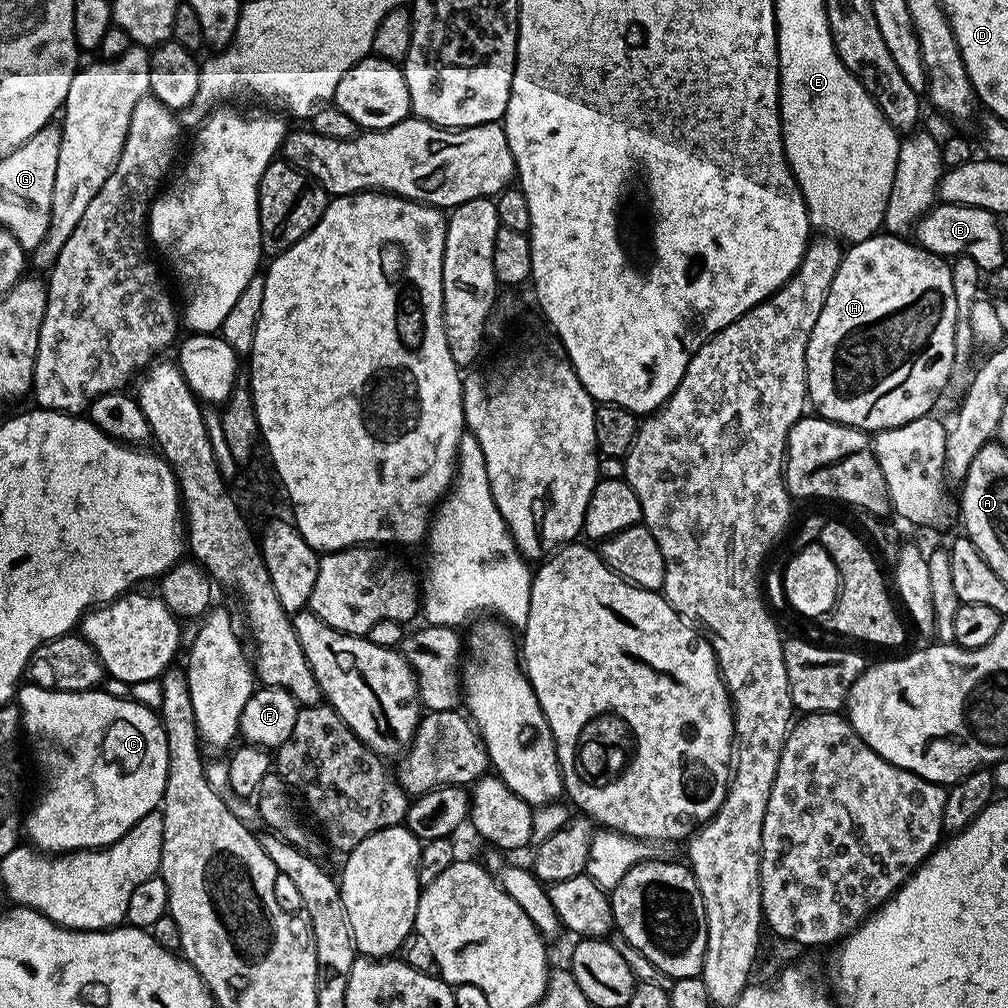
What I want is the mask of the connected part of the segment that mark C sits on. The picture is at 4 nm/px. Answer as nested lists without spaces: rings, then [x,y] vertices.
[[[28,682],[17,691],[14,700],[20,709],[20,722],[23,735],[28,736],[32,743],[32,752],[36,755],[36,764],[44,771],[44,793],[36,800],[32,813],[27,813],[22,828],[33,845],[45,854],[59,854],[62,852],[75,852],[81,848],[104,848],[108,844],[118,842],[134,827],[146,814],[157,811],[161,807],[166,790],[166,778],[168,777],[168,743],[164,726],[160,722],[159,715],[152,712],[144,704],[136,700],[123,700],[120,696],[111,696],[105,690],[93,690],[90,692],[57,692],[50,688],[39,688],[37,684]]]

